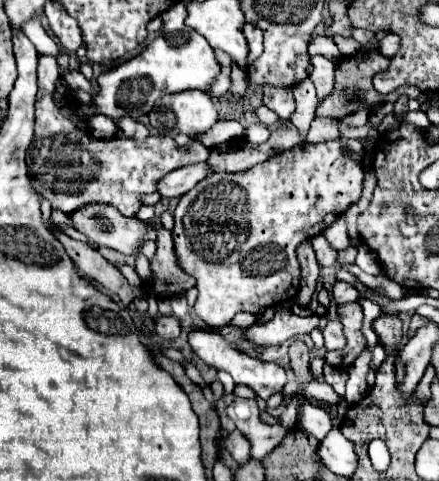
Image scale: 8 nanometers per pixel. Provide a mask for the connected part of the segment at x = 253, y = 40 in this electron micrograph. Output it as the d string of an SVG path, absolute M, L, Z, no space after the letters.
M246 24L242 32L248 42L248 64L252 64L262 54L262 32L250 24Z

